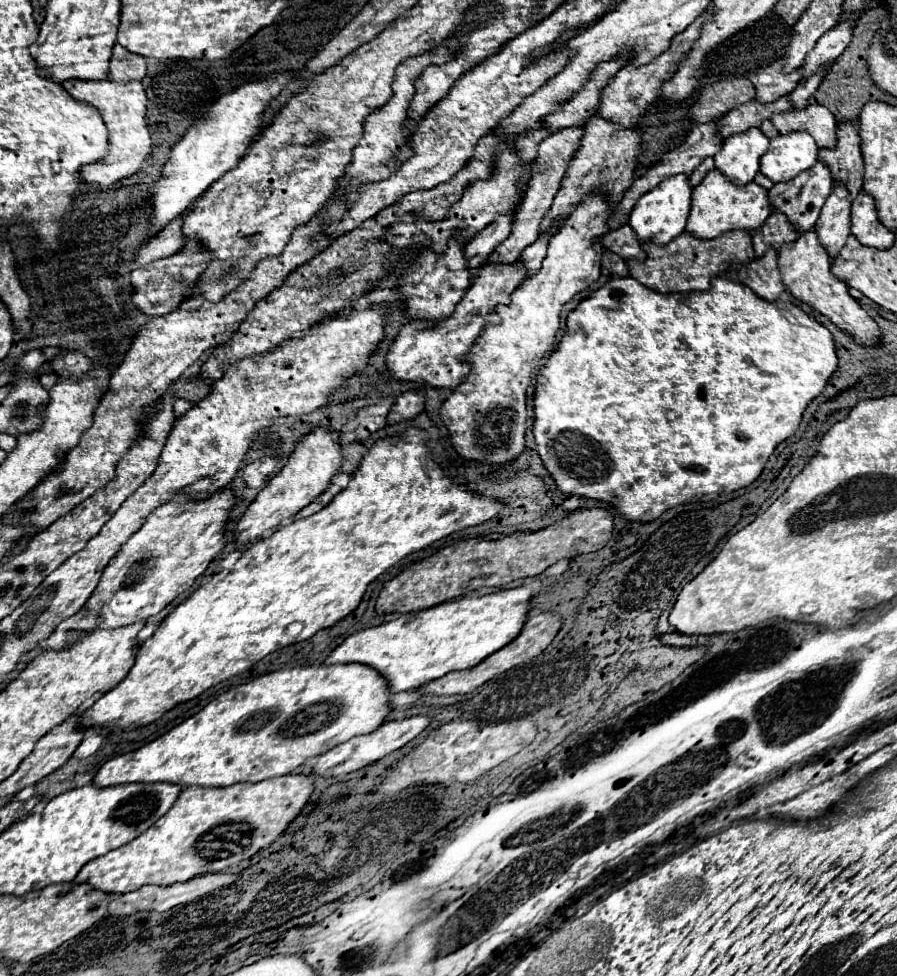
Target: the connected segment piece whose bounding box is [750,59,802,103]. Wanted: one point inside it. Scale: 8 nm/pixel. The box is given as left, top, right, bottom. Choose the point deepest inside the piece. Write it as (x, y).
(771, 84)

